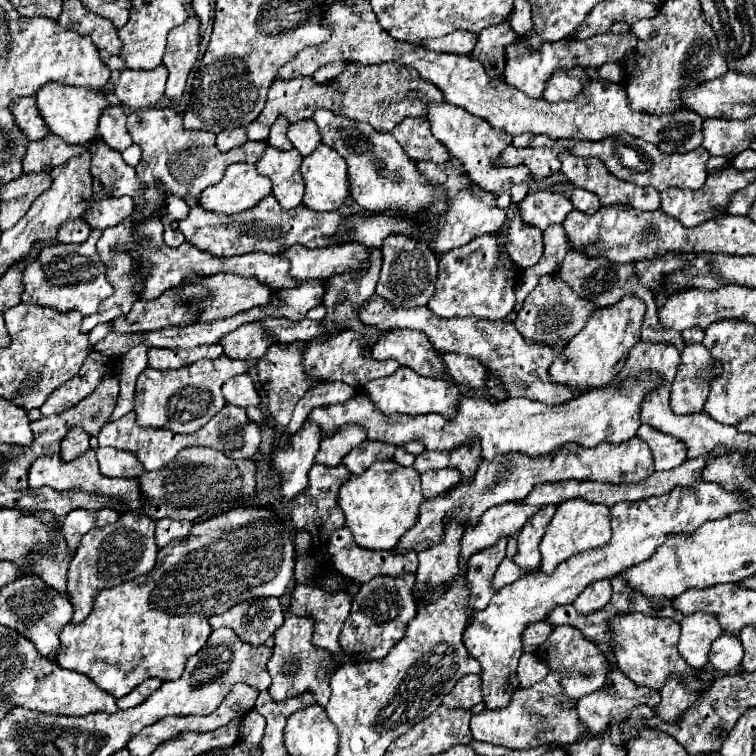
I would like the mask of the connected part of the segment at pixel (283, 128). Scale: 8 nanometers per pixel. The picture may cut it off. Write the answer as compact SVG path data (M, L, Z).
M278 117L270 129L270 137L268 137L268 145L280 149L280 151L290 151L292 143L288 141L288 125L290 121L286 117Z

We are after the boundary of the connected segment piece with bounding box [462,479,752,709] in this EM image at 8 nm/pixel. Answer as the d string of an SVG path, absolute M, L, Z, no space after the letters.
M700 479L694 487L672 489L664 497L648 497L648 501L624 501L612 507L612 539L600 549L588 553L578 553L558 565L550 575L530 573L512 585L498 591L486 609L472 609L472 619L466 625L462 641L468 653L482 665L482 693L486 709L500 709L508 705L514 691L520 687L516 677L518 659L522 651L522 633L530 623L544 621L548 613L558 605L572 603L578 593L598 579L612 579L624 569L638 565L640 561L652 557L652 553L666 541L668 535L690 535L706 521L732 515L736 511L752 509L752 503L738 491L726 491L718 483Z

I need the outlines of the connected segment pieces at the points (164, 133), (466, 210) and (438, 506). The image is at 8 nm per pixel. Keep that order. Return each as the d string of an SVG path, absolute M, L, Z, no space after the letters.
M140 109L128 115L126 123L136 145L142 147L142 161L136 167L138 177L146 183L144 199L146 211L154 211L164 205L166 195L156 189L156 181L162 181L166 189L178 197L200 195L206 187L216 185L226 167L232 163L256 163L260 153L264 153L266 141L246 141L244 145L230 149L226 153L216 149L216 135L212 131L186 131L182 127L182 119L174 109Z
M450 157L444 165L436 165L434 161L418 161L418 171L424 173L432 183L446 187L448 193L448 211L434 223L432 227L432 251L436 255L444 255L450 249L462 247L474 237L484 233L496 233L506 219L506 211L496 205L496 193L488 193L480 189L468 175L466 169L458 163L456 157Z
M638 437L624 441L620 445L616 443L600 443L592 449L586 449L582 445L562 445L560 449L556 449L554 453L548 453L544 457L524 457L524 453L502 453L500 457L494 457L492 461L482 461L476 477L472 483L468 485L458 485L452 491L448 491L446 495L434 497L434 499L426 499L420 505L420 517L418 523L400 539L396 551L424 551L430 545L438 543L442 539L444 533L444 515L448 515L448 511L454 515L452 519L458 523L468 523L472 517L480 517L482 513L486 513L490 507L494 505L502 505L506 501L522 501L524 497L528 497L528 493L542 483L558 483L558 481L604 481L604 483L638 483L644 481L646 477L650 477L654 473L654 461L652 461L652 451L650 447L640 441Z

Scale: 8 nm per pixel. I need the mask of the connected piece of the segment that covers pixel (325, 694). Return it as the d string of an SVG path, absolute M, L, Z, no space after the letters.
M290 611L284 615L284 625L274 633L274 655L268 661L268 673L272 685L268 689L274 701L286 701L302 693L312 693L318 705L326 705L330 699L330 677L336 671L336 663L330 659L330 651L318 649L312 645L312 627L310 617L296 617Z

